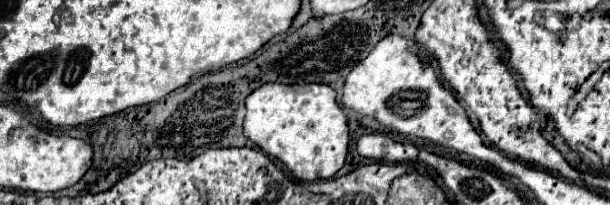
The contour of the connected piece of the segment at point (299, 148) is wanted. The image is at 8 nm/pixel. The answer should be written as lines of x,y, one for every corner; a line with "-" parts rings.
267,82
247,96
245,108
245,136
267,156
279,160
293,178
301,182
331,178
345,164
349,144
347,116
339,108
331,86

